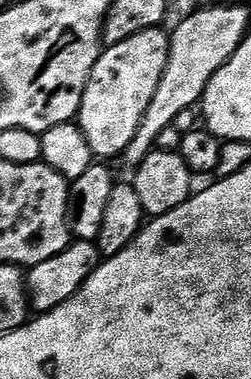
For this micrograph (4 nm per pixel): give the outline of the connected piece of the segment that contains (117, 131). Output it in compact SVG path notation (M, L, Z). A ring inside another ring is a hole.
M162 27L150 28L149 30L141 30L141 34L133 34L133 38L125 38L125 42L117 42L116 44L104 47L103 51L99 53L97 62L93 66L91 71L91 77L89 82L85 86L85 94L83 95L83 101L79 107L79 115L77 117L77 123L81 131L85 134L85 138L89 142L92 153L99 158L107 158L103 156L116 156L116 158L122 157L123 151L129 146L129 142L133 142L133 138L139 132L141 122L145 118L145 114L149 110L149 106L153 102L153 94L157 94L157 86L161 82L161 74L165 74L165 66L167 65L167 59L169 58L169 46L171 45L170 35Z

